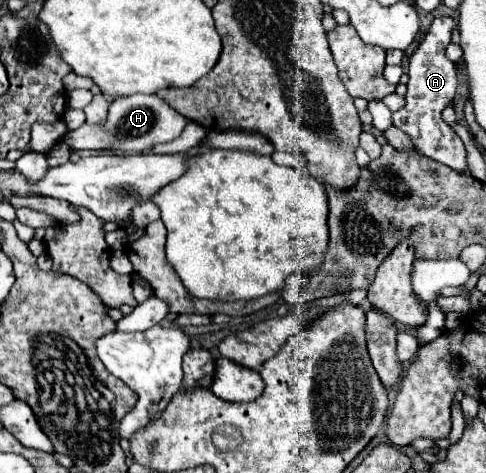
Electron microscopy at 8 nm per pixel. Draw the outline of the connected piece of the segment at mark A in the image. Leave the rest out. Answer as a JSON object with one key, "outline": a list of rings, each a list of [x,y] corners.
{"outline":[[[452,16],[434,18],[418,50],[410,56],[410,70],[408,70],[410,80],[408,80],[408,92],[406,92],[406,106],[392,114],[392,124],[412,140],[414,148],[420,154],[448,168],[464,172],[466,148],[460,136],[442,120],[442,110],[452,102],[456,94],[456,62],[448,60],[446,56],[446,46],[452,42],[454,28],[456,28],[456,20]]]}

